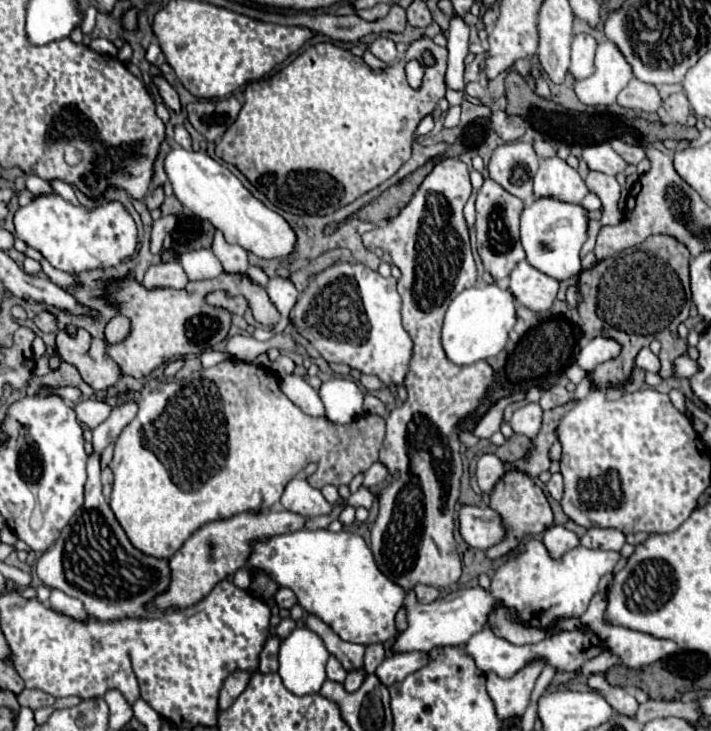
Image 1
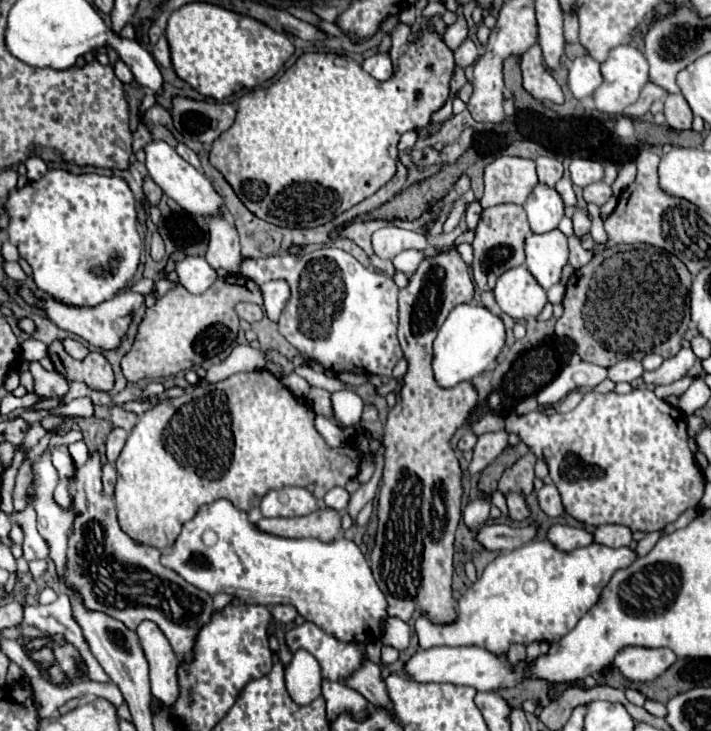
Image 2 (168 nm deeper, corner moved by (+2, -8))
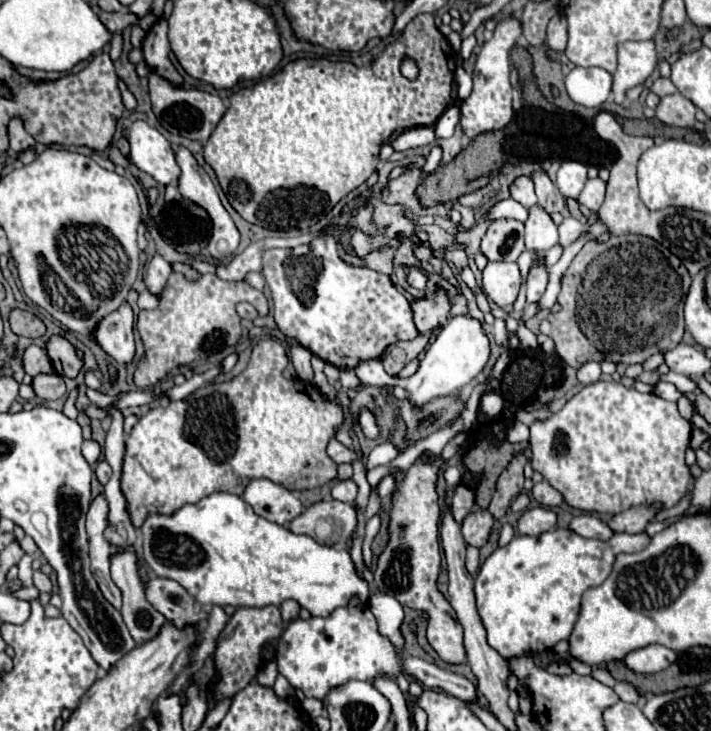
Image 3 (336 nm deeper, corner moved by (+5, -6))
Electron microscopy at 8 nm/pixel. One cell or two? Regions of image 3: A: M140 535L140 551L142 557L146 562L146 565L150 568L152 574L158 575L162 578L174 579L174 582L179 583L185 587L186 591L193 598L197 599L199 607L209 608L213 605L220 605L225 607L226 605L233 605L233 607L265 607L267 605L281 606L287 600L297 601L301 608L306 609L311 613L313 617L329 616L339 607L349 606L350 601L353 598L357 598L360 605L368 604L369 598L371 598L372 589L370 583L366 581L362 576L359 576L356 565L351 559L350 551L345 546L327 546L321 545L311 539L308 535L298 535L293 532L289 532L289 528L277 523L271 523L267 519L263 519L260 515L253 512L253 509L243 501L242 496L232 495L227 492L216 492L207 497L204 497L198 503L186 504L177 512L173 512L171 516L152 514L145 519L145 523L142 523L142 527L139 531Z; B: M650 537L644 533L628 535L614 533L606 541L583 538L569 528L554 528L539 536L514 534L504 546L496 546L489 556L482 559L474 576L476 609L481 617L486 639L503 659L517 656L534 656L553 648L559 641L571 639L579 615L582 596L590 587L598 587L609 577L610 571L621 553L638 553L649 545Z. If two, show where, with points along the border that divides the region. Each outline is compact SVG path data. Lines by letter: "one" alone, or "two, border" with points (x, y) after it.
A: one
B: one

